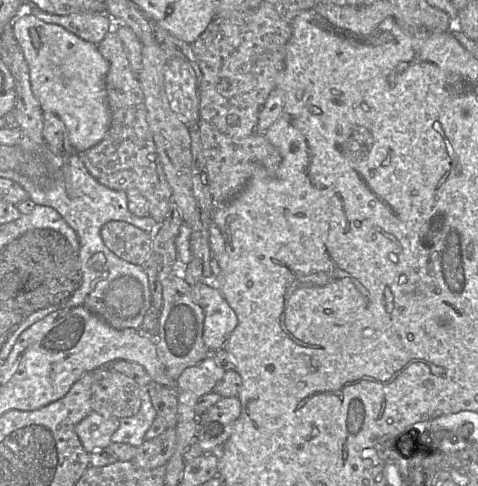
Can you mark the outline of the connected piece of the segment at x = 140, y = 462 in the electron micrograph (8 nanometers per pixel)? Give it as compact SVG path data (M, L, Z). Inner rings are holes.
M168 427L159 436L144 441L137 447L132 462L142 469L154 469L166 465L176 449L176 427Z

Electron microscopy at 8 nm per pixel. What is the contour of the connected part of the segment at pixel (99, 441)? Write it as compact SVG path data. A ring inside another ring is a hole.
M92 411L76 426L75 431L83 448L91 454L109 447L119 424L118 419L106 418Z

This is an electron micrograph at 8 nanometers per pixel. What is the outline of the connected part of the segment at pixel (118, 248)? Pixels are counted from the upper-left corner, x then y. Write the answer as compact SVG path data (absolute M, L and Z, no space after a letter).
M109 221L100 231L105 246L119 258L144 265L152 247L153 234L124 221Z

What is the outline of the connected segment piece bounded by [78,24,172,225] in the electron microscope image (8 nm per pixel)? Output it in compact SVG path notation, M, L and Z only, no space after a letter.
M116 24L97 46L109 63L106 92L111 113L110 128L101 142L78 152L78 155L90 174L102 185L116 191L138 190L147 199L149 215L160 225L172 203L172 190L163 172L149 129L144 94L138 75L131 69Z

